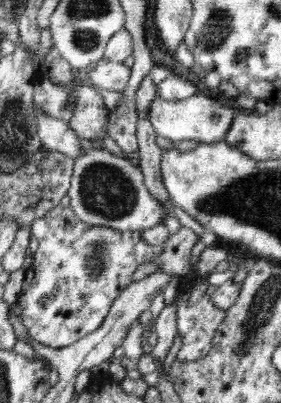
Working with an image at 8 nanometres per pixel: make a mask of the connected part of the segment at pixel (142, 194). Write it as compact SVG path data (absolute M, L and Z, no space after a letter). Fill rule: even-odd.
M95 148L83 151L74 159L71 187L68 192L74 215L94 227L111 227L121 232L143 232L162 224L168 211L154 199L145 186L139 166L107 150Z

